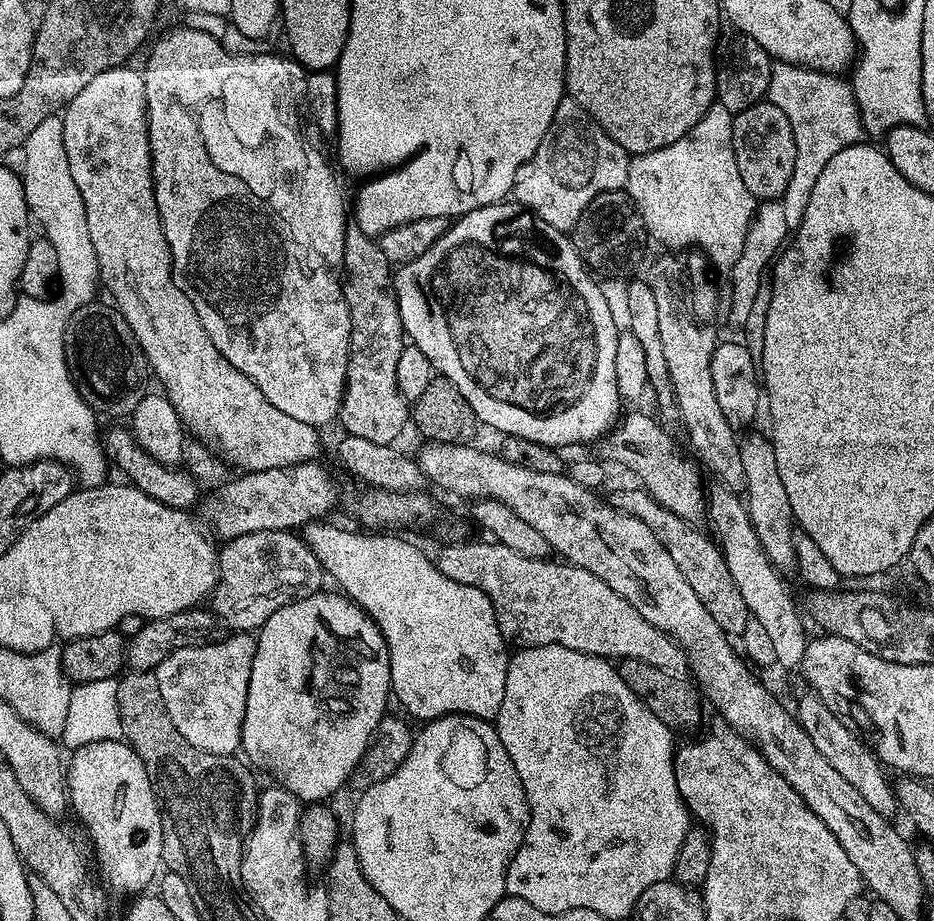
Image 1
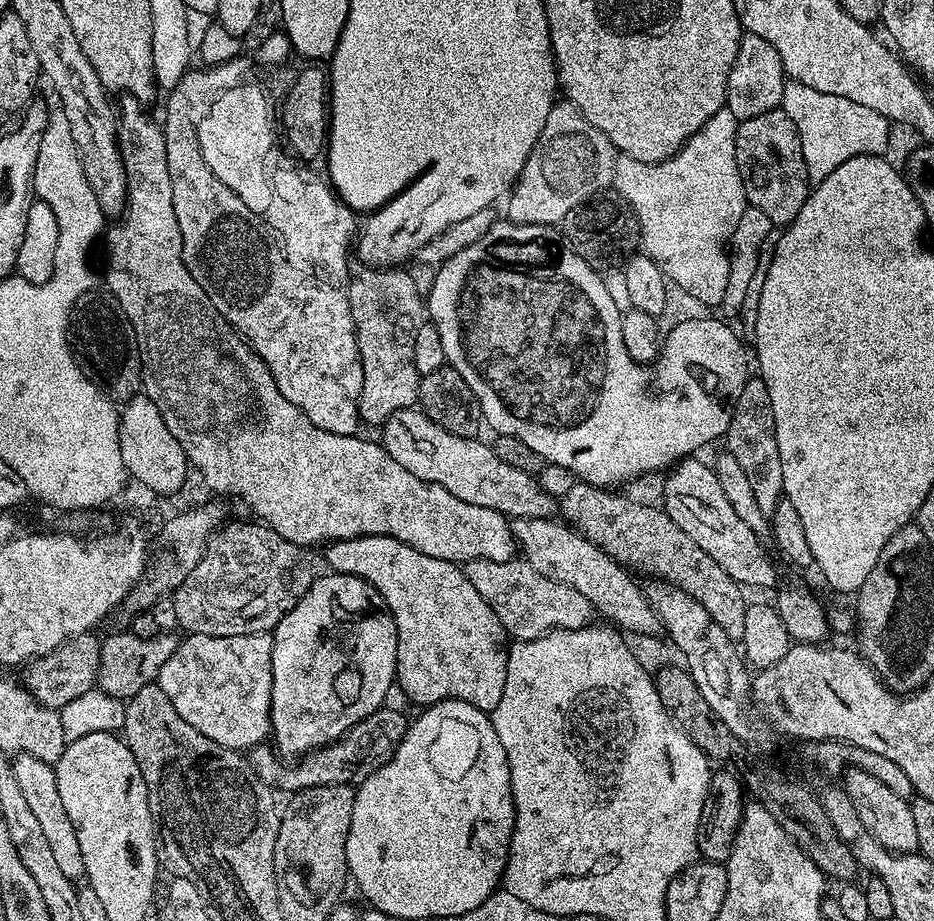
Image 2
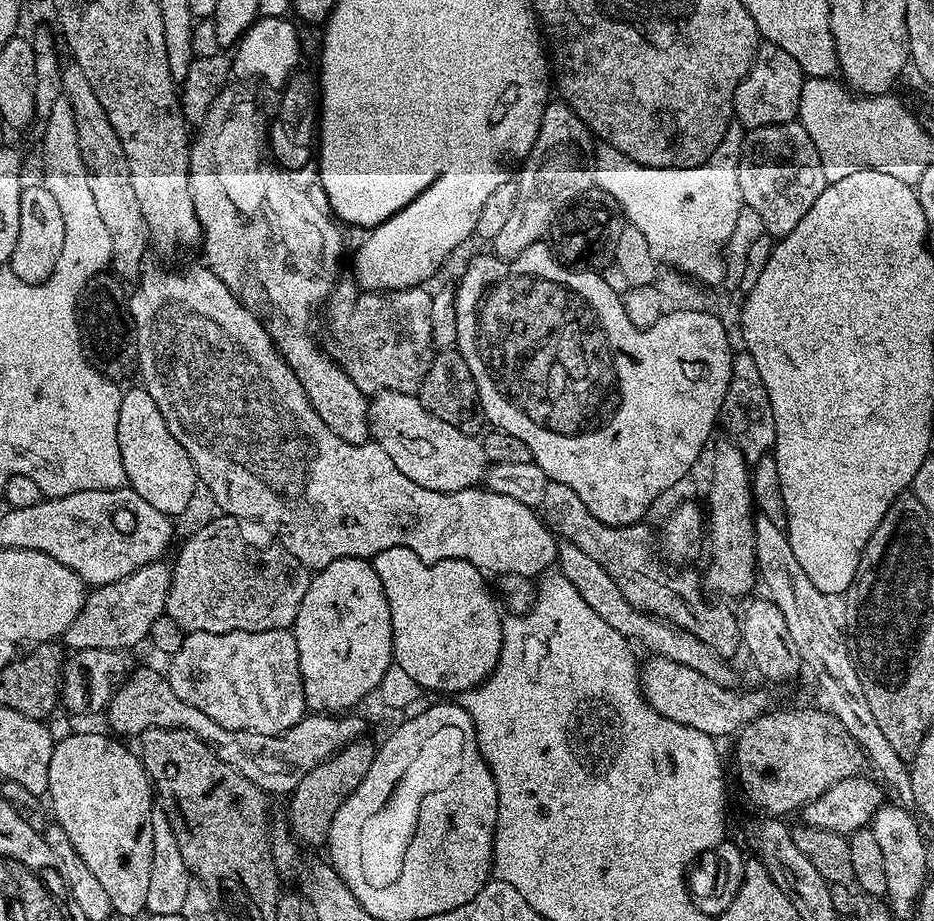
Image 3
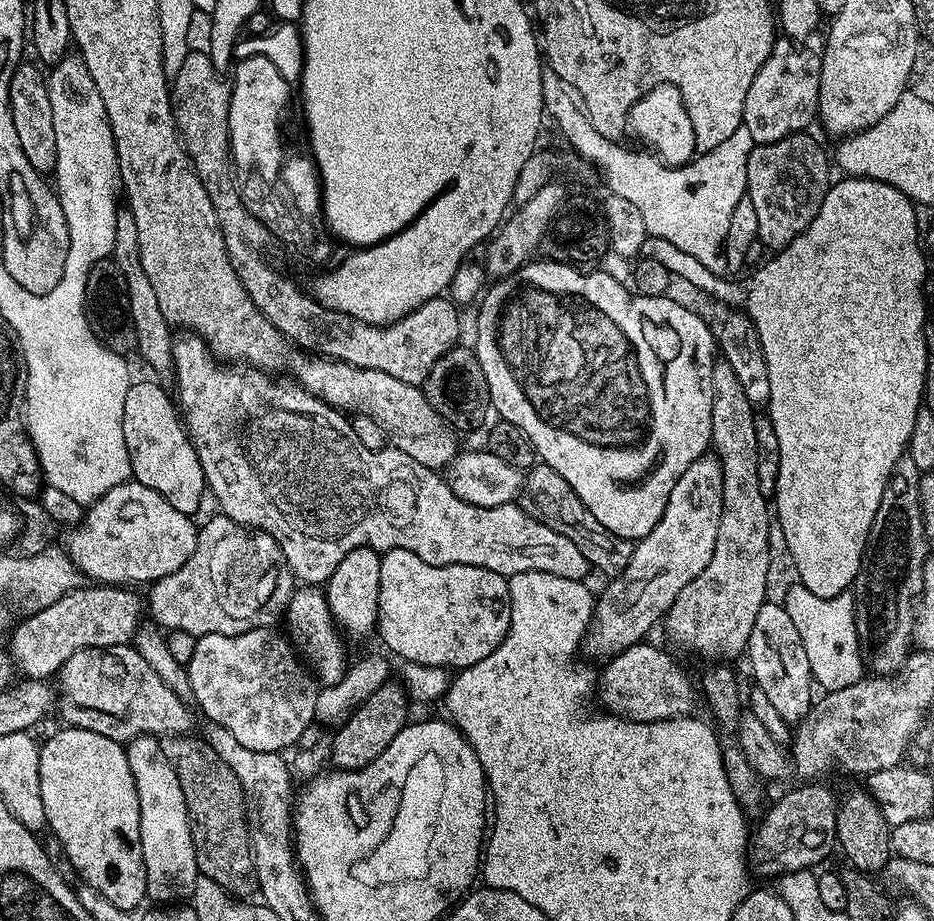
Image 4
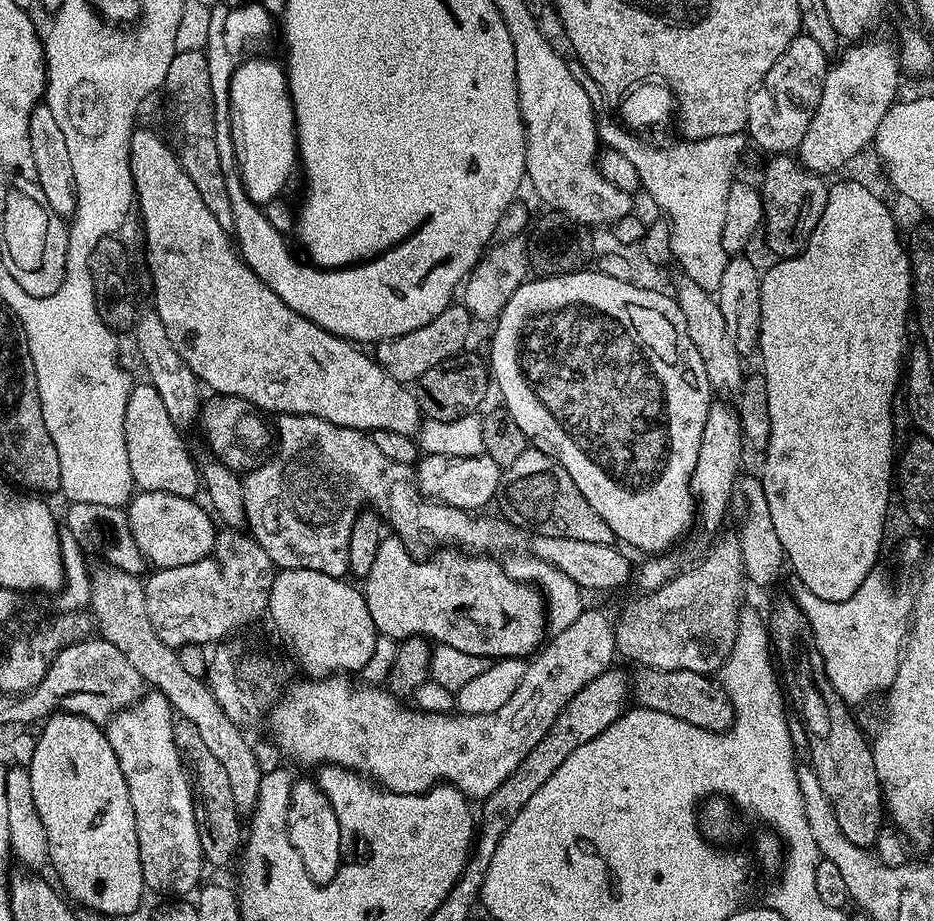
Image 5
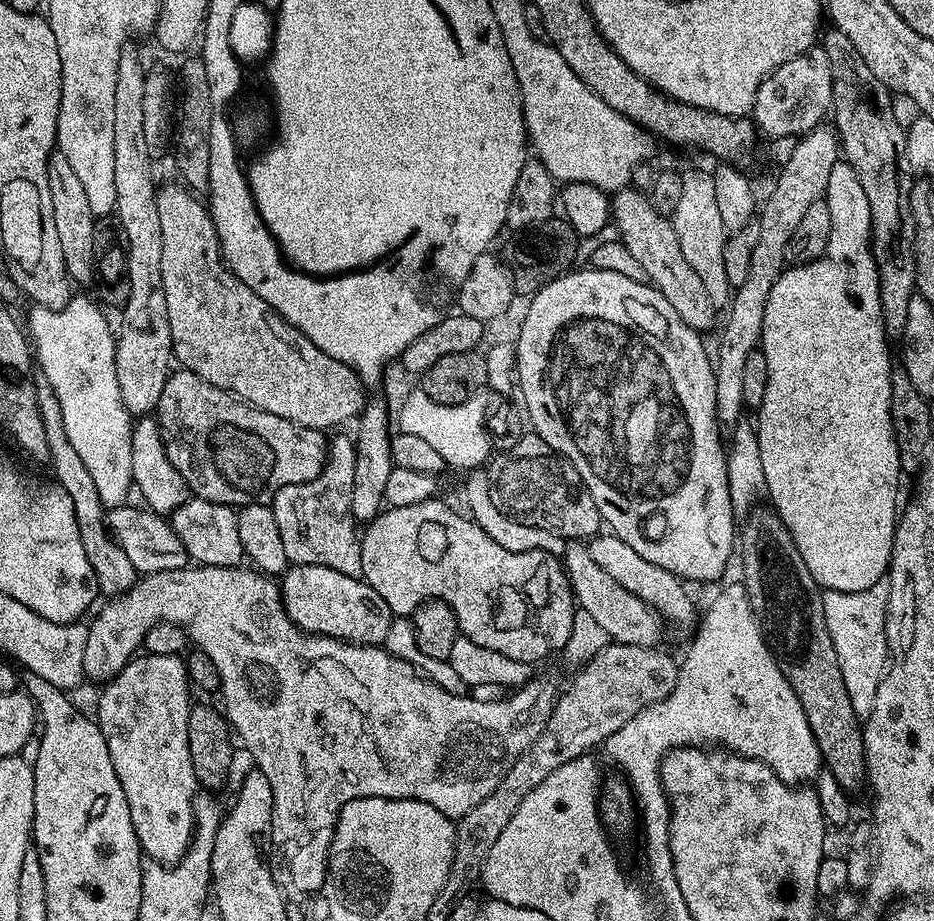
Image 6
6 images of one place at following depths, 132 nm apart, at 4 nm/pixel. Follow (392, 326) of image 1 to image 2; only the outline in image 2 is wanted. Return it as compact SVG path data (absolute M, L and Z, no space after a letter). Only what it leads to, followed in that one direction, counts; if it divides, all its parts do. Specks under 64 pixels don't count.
M362 263L351 269L348 297L362 362L360 418L365 425L382 426L390 414L411 408L420 399L421 376L414 366L414 338L426 322L426 300L403 267L370 268Z

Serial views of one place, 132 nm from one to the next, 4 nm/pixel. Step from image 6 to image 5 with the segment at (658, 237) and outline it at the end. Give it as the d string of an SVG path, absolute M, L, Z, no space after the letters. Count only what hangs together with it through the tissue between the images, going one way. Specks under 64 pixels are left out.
M681 279L681 284L674 291L674 299L686 318L686 331L690 334L690 342L698 346L698 355L702 358L702 366L706 366L706 378L710 382L713 393L728 398L728 395L739 393L746 375L745 361L734 346L734 338L730 338L730 330L726 330L726 321L722 318L722 310L718 306L715 295L692 280Z

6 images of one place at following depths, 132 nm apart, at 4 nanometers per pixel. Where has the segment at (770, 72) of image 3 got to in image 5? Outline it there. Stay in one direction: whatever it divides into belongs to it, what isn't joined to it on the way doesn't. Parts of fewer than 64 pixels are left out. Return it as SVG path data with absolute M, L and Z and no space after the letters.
M803 34L795 36L790 42L790 46L786 46L786 50L778 58L778 62L774 62L774 66L770 66L766 78L762 78L760 85L752 92L748 103L746 129L751 143L753 140L762 151L768 152L767 154L795 153L810 126L810 118L814 118L814 110L818 110L818 98L822 98L822 86L826 82L829 67L829 53L824 52L822 46L818 46L818 42L814 42L814 38Z

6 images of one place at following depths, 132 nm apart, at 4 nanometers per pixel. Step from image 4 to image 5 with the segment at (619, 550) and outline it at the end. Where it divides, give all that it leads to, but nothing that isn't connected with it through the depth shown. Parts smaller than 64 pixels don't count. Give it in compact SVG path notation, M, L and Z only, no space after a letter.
M529 446L515 462L503 469L498 505L504 511L503 519L513 529L529 528L529 533L550 538L575 538L578 542L612 544L610 526L602 522L598 510L586 502L582 490L574 486L574 478L563 466L542 450Z

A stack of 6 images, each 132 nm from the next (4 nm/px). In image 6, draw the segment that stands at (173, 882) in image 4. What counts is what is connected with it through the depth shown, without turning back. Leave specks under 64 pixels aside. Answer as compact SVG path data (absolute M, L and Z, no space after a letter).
M140 654L129 660L126 667L103 688L94 719L106 738L110 762L114 762L114 774L118 774L118 782L122 782L122 790L130 806L130 822L134 822L141 853L151 863L171 866L187 854L196 822L192 802L198 795L198 781L194 762L190 762L190 746L186 738L186 722L194 703L187 663L180 656L170 654Z

